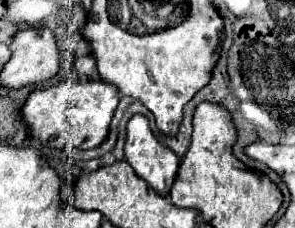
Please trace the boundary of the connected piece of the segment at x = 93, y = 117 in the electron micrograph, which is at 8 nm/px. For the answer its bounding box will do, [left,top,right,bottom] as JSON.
[20,80,118,150]

